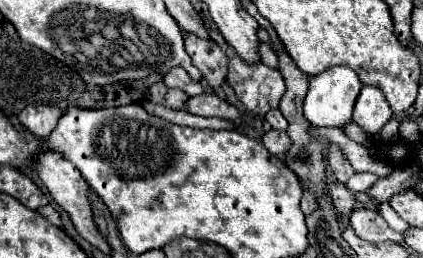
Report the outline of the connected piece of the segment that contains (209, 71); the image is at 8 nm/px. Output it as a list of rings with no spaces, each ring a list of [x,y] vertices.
[[[183,33],[183,39],[185,51],[189,53],[193,65],[203,73],[211,87],[219,87],[227,77],[227,59],[223,55],[223,49],[217,43],[201,39],[193,33]]]

